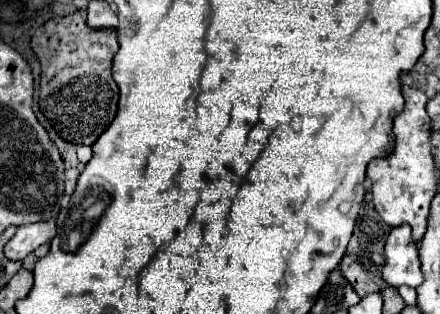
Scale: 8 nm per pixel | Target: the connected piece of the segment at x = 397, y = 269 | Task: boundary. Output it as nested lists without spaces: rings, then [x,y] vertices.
[[[399,225],[391,229],[385,241],[385,263],[381,277],[391,287],[419,287],[421,285],[421,263],[417,259],[417,247],[411,239],[411,227]]]

